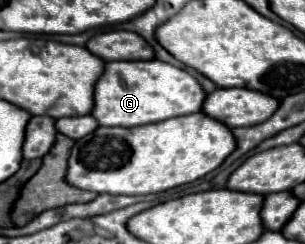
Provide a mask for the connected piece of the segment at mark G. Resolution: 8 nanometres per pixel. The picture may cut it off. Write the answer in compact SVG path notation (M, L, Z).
M112 61L104 65L104 73L94 87L92 117L100 127L136 127L166 121L180 115L198 113L206 93L198 81L170 63L152 61Z

